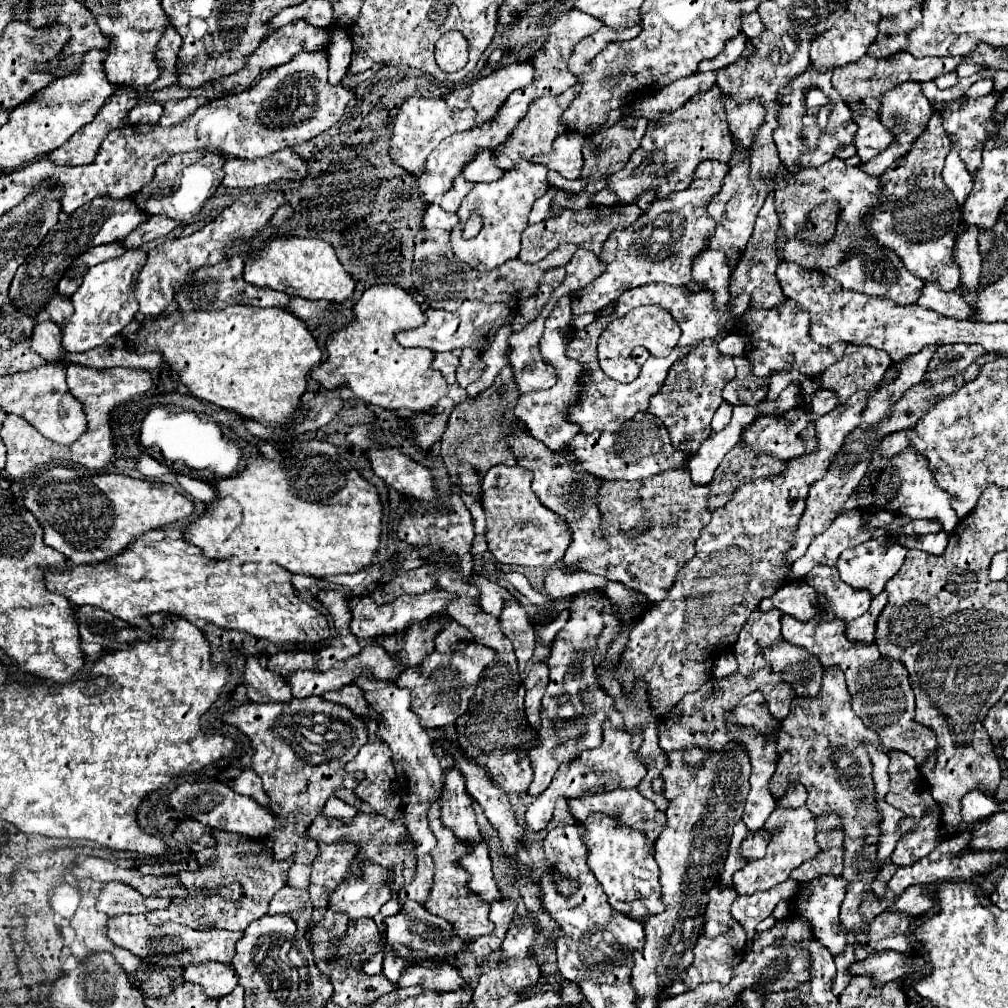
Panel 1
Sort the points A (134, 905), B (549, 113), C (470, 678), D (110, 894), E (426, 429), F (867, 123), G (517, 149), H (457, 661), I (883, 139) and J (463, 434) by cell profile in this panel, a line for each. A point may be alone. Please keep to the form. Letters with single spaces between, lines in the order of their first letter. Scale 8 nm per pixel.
A D
B G
C H
E
F I
J

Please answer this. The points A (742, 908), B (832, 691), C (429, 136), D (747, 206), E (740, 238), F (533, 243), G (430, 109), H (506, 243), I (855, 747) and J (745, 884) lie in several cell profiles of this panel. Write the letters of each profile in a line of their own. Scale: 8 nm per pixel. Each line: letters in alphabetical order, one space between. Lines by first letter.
A
B I
C G
D E
F
H
J

